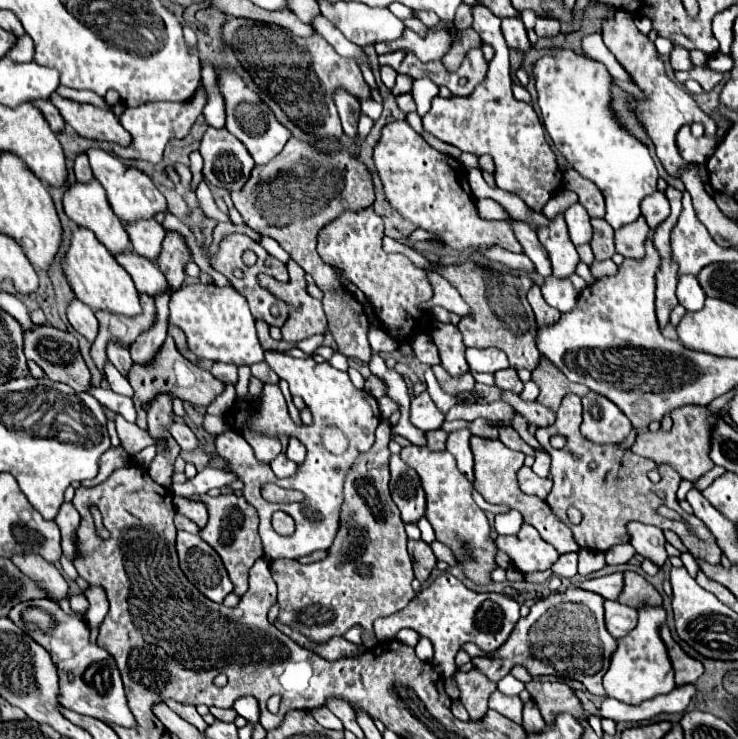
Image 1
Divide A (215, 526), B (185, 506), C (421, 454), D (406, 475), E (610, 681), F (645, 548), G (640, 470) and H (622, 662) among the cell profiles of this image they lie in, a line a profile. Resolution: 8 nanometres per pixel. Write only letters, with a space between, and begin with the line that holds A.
A
B
C
D
E H
F
G

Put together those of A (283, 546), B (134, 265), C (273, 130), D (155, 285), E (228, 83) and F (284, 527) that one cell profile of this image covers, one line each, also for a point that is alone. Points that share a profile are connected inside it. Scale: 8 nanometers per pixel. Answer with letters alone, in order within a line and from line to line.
A
B D
C E
F

